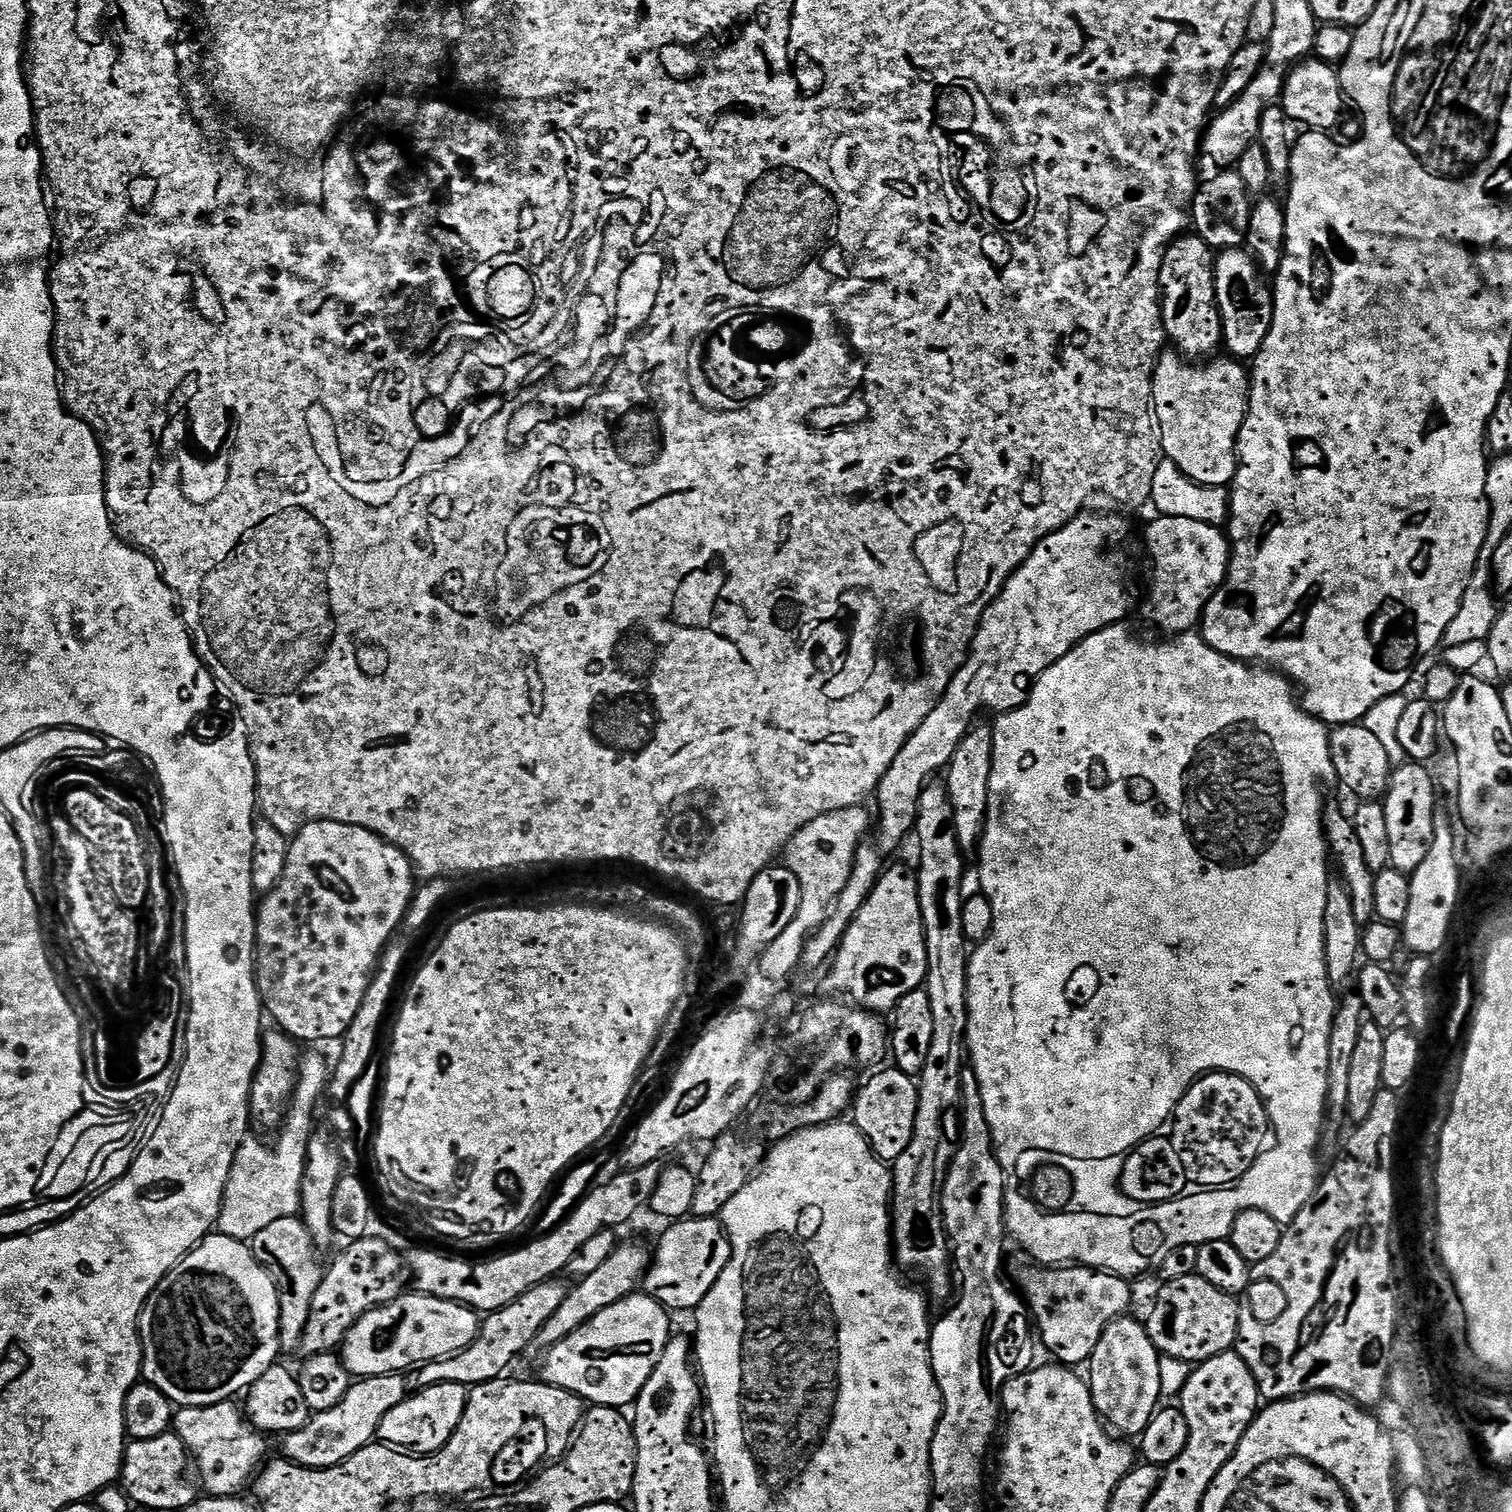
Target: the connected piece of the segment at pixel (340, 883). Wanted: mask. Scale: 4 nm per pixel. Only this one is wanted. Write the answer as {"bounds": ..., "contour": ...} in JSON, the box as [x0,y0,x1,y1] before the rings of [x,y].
{"bounds":[256,820,418,1044],"contour":[[[319,820],[310,822],[291,837],[286,854],[286,870],[282,870],[282,878],[278,878],[278,886],[274,886],[274,890],[266,893],[259,901],[256,910],[256,989],[260,991],[263,1011],[267,1015],[269,1012],[276,1019],[275,1027],[279,1031],[285,1032],[297,1042],[305,1040],[308,1044],[316,1044],[319,1040],[339,1041],[347,1037],[350,1026],[354,1022],[354,1014],[358,1014],[358,1006],[362,1006],[362,998],[366,998],[366,990],[377,971],[381,955],[393,939],[392,931],[403,925],[408,905],[416,894],[418,880],[414,875],[413,861],[411,859],[408,861],[408,858],[410,858],[408,852],[398,850],[398,846],[386,842],[378,834],[357,824]]]}

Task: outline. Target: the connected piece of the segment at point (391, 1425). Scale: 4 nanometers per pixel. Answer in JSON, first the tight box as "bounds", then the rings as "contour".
{"bounds":[376,1384,469,1456],"contour":[[[439,1384],[422,1388],[406,1397],[382,1422],[376,1431],[377,1437],[388,1447],[403,1450],[417,1456],[430,1456],[458,1430],[458,1422],[462,1422],[462,1414],[466,1410],[469,1389],[463,1384]]]}

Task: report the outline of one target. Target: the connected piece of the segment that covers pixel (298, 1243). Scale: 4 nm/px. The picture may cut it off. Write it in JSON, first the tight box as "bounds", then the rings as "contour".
{"bounds":[250,1215,325,1353],"contour":[[[299,1215],[278,1218],[271,1226],[266,1226],[252,1239],[250,1247],[254,1258],[274,1278],[280,1299],[280,1351],[295,1353],[300,1346],[302,1330],[306,1328],[306,1318],[310,1316],[310,1302],[322,1282],[325,1269],[316,1261],[317,1253]]]}

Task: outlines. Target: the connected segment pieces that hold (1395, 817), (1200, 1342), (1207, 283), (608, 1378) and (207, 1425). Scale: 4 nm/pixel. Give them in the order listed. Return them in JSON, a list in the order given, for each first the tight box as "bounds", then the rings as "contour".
[{"bounds":[1382,762,1436,874],"contour":[[[1405,762],[1393,771],[1388,783],[1388,794],[1382,803],[1386,814],[1386,831],[1390,833],[1391,867],[1399,872],[1411,874],[1422,866],[1434,838],[1436,805],[1436,784],[1420,762]]]},{"bounds":[1146,1275,1240,1362],"contour":[[[1198,1275],[1174,1278],[1159,1285],[1156,1305],[1146,1319],[1146,1327],[1161,1356],[1189,1362],[1209,1360],[1223,1352],[1233,1351],[1240,1334],[1240,1300],[1210,1286]]]},{"bounds":[1160,234,1224,358],"contour":[[[1195,234],[1177,236],[1164,252],[1160,271],[1160,318],[1171,347],[1185,358],[1211,357],[1224,338],[1214,290],[1215,265],[1214,249]]]},{"bounds":[539,1294,674,1410],"contour":[[[633,1294],[614,1302],[614,1306],[606,1306],[594,1318],[590,1318],[578,1330],[574,1330],[562,1342],[551,1345],[543,1353],[544,1365],[540,1368],[539,1379],[562,1390],[572,1391],[592,1406],[602,1408],[619,1408],[621,1410],[635,1405],[642,1386],[654,1374],[654,1366],[658,1366],[658,1358],[662,1358],[662,1350],[666,1350],[674,1329],[668,1321],[669,1309],[659,1304],[655,1296]]]},{"bounds":[171,1400,269,1496],"contour":[[[223,1400],[214,1406],[177,1407],[171,1431],[188,1447],[195,1475],[203,1491],[210,1496],[241,1495],[269,1455],[265,1433],[253,1427],[241,1405],[239,1408],[232,1400]]]}]

